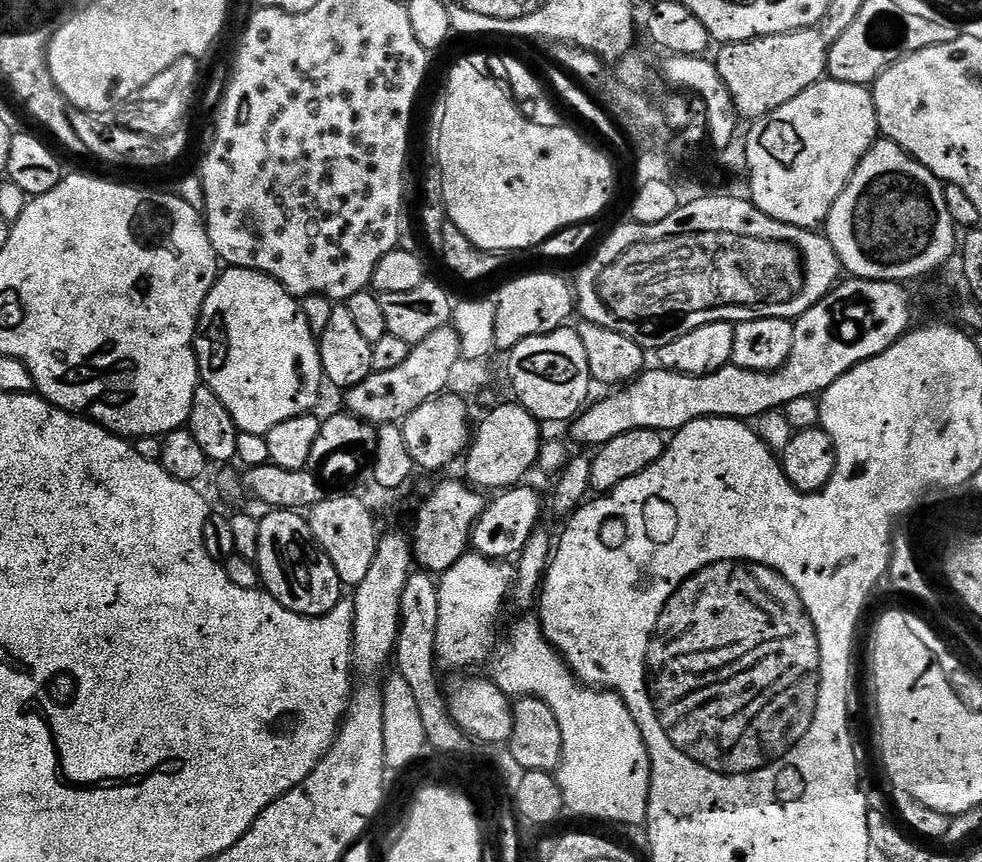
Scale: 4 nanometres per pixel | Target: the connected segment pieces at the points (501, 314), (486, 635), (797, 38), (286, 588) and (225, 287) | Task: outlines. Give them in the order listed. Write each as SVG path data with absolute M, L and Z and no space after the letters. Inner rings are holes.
M532 272L529 276L520 276L512 280L500 296L495 297L496 317L494 318L495 347L511 350L518 342L526 342L526 338L534 338L542 334L550 334L554 330L565 327L568 320L577 311L576 293L573 285L568 284L560 276L552 272Z
M475 550L465 552L454 566L450 566L450 570L442 573L442 615L436 627L436 662L441 669L468 668L491 654L496 644L496 623L504 612L504 603L509 603L513 579L511 563L491 560L480 556Z
M800 28L796 32L783 32L782 34L774 34L773 36L759 36L757 40L747 40L746 42L738 42L737 44L725 44L719 49L720 53L714 56L714 63L718 74L722 78L722 82L726 86L726 90L730 92L730 98L736 107L737 117L748 119L748 122L755 122L764 116L769 116L774 110L778 110L778 106L786 106L786 102L790 102L790 98L798 98L798 94L802 94L802 90L806 90L810 86L814 86L819 80L825 79L828 70L828 49L829 44L826 38L822 38L822 34L816 28Z
M272 510L267 515L268 517L260 520L258 554L254 561L260 569L263 591L269 592L279 604L286 606L286 610L299 616L327 616L342 599L342 585L338 578L338 570L334 570L334 562L330 562L330 558L317 544L307 519L300 512Z
M228 266L216 277L196 323L195 345L203 387L222 398L241 432L265 437L278 422L309 415L320 400L320 387L326 384L318 337L310 330L310 322L306 322L301 301L257 268Z

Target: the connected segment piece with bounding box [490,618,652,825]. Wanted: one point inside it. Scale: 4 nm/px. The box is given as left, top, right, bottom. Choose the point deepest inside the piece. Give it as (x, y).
(605, 772)

